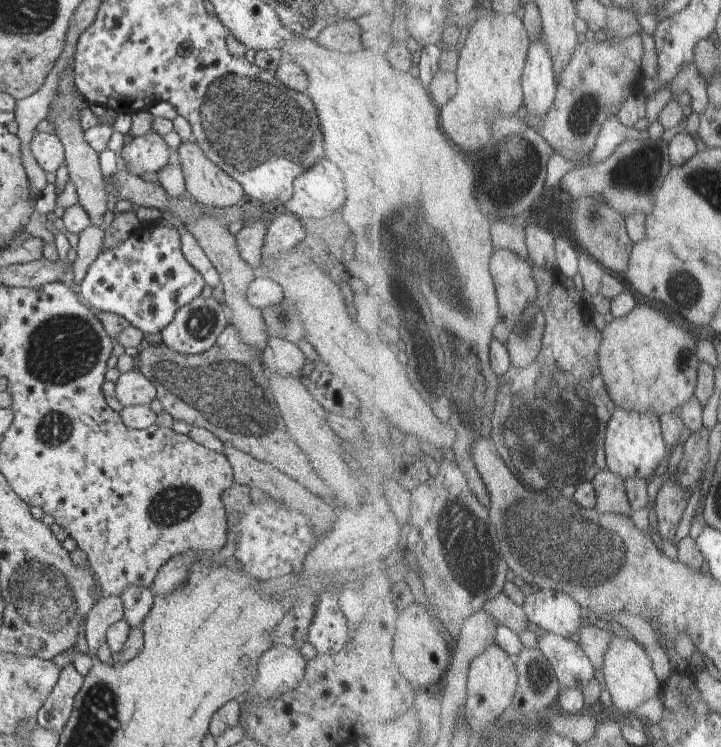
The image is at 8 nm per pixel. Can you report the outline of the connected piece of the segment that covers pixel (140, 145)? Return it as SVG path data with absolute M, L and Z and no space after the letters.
M150 131L133 137L119 151L118 161L132 176L158 175L170 158L170 148L163 135Z

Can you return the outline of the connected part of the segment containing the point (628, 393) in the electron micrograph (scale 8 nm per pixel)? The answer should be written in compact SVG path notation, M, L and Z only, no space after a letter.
M642 304L629 316L614 319L604 332L604 345L601 350L602 371L606 387L619 408L662 417L682 409L696 396L700 380L699 370L703 364L698 354L698 340L686 328L672 322L666 314Z

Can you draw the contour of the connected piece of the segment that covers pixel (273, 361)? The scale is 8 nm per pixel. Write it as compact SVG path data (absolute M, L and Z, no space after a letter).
M269 338L261 355L261 364L263 370L276 372L280 376L296 377L301 374L305 359L297 344L284 338Z

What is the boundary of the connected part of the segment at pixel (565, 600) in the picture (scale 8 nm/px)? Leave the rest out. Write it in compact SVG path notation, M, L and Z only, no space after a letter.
M541 589L534 592L532 595L527 596L525 608L530 616L530 619L536 624L546 630L572 638L574 634L581 633L585 625L582 623L584 620L584 606L571 596L569 593L558 591L555 589Z

